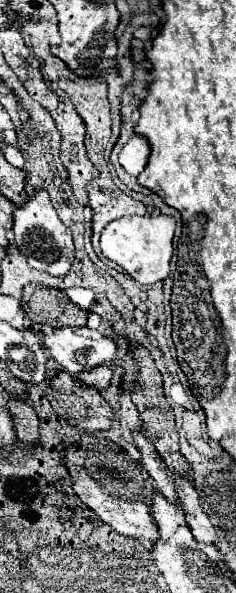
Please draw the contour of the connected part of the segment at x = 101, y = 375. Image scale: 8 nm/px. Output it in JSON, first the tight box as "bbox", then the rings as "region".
{"bbox":[77,364,111,392],"region":[[[99,364],[99,366],[95,366],[93,370],[79,372],[79,374],[77,374],[77,378],[79,378],[81,382],[85,382],[87,386],[93,386],[93,388],[97,388],[99,392],[103,392],[103,390],[107,390],[107,386],[109,386],[111,370],[109,370],[109,366]]]}

